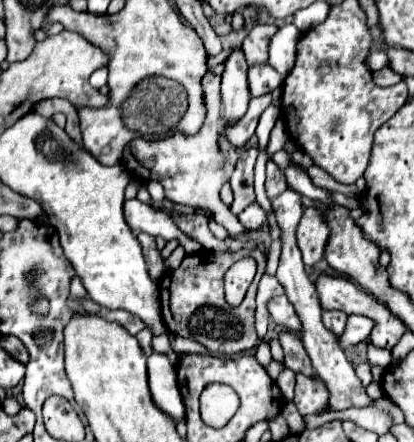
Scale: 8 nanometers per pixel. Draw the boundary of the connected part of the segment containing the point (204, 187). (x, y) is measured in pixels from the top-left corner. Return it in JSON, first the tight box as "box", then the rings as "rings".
{"box":[123,73,247,237],"rings":[[[207,73],[201,81],[203,87],[203,101],[205,101],[205,121],[195,135],[187,135],[183,131],[173,133],[171,137],[159,139],[159,141],[145,141],[141,137],[129,141],[123,155],[123,167],[127,165],[127,171],[133,177],[141,177],[143,181],[159,181],[165,187],[165,197],[173,203],[191,205],[191,207],[203,207],[213,213],[213,219],[223,225],[231,237],[243,235],[247,229],[241,225],[241,221],[229,211],[229,207],[221,201],[219,189],[223,183],[227,183],[225,175],[225,157],[219,151],[219,131],[221,131],[221,97],[219,97],[219,85],[221,77]]]}

